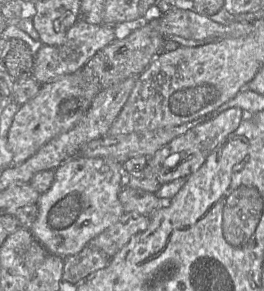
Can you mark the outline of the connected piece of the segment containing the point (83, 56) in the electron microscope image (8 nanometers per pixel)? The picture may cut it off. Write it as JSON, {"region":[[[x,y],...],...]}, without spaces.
{"region":[[[78,19],[68,30],[63,44],[59,46],[43,45],[35,55],[32,76],[41,85],[58,77],[73,74],[80,69],[102,48],[116,39],[116,30],[112,25],[90,24]]]}

